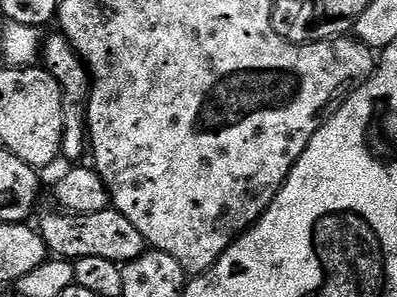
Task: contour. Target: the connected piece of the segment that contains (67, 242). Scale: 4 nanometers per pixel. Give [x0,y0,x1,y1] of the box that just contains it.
[38,207,146,263]

